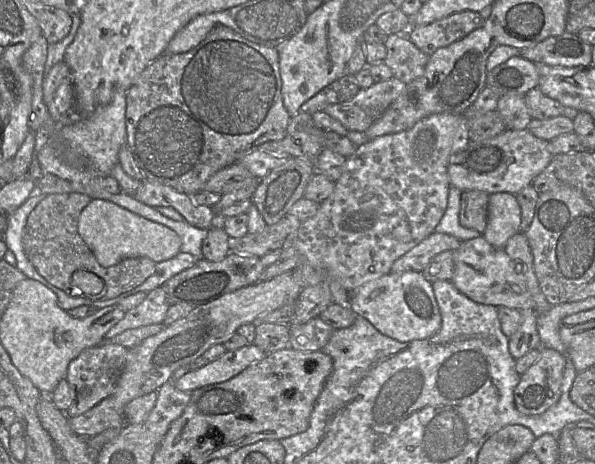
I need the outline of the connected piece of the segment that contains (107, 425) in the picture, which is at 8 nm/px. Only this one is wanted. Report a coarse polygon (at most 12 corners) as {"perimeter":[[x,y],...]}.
{"perimeter":[[112,396],[69,419],[89,439],[122,428],[124,411]]}

